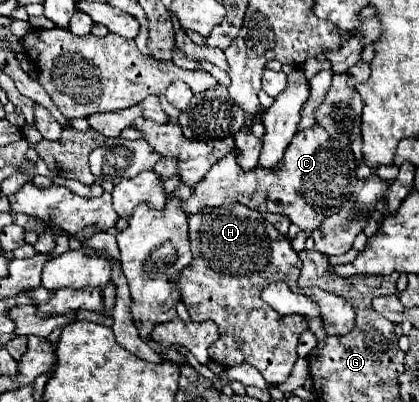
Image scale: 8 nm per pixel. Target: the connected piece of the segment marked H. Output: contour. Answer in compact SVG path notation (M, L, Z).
M242 204L206 208L200 214L188 216L188 224L190 224L190 246L194 258L182 270L182 278L178 278L178 286L182 290L182 302L186 304L192 320L212 320L222 330L220 338L210 346L208 352L210 358L220 362L226 368L236 366L240 362L248 362L260 370L260 374L268 384L276 386L284 382L290 376L294 362L298 360L296 354L298 338L304 330L308 330L308 324L302 316L280 316L276 310L266 306L260 294L274 280L286 282L288 288L296 294L306 294L304 288L298 286L298 274L302 268L298 254L292 250L286 236L282 236L270 222L266 222L262 214Z

